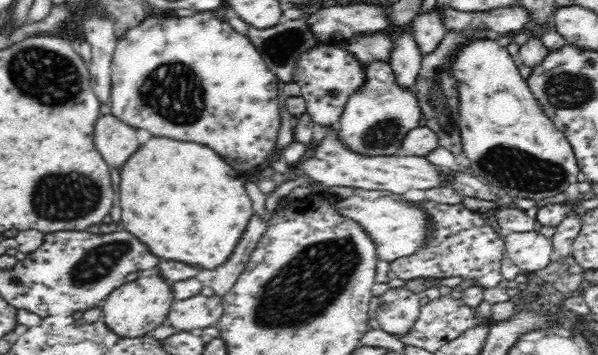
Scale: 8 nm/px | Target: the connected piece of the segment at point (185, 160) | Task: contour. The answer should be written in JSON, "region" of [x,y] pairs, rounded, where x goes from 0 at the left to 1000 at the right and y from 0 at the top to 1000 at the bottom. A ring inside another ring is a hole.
{"region":[[[254,383],[217,442],[199,482],[201,642],[247,696],[269,732],[299,735],[334,758],[358,761],[375,746],[398,679],[405,673],[418,614],[426,606],[421,563],[408,530],[410,496],[403,496],[373,442],[344,408],[294,397]]]}

